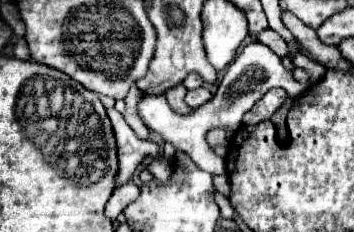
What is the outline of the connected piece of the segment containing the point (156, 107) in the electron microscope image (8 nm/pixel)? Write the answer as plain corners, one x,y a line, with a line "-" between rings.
248,44
238,56
236,60
230,64
230,68
226,70
228,80
222,80
218,86
216,96
204,104
202,108
194,110
188,116
180,116
176,114
168,102
166,96
144,96
138,104
138,114
144,120
144,124
160,134
164,138
164,142
170,142
176,150
186,152
194,164
210,174
226,174
226,166
224,166
224,158
216,156
214,152
206,152
206,132
212,128
224,128
224,130
236,130
242,124
242,116
270,90
270,88
284,88
288,92
290,98
300,96
308,86
300,84
294,80
292,70
288,70
282,64
282,58
276,56
268,46
264,44

